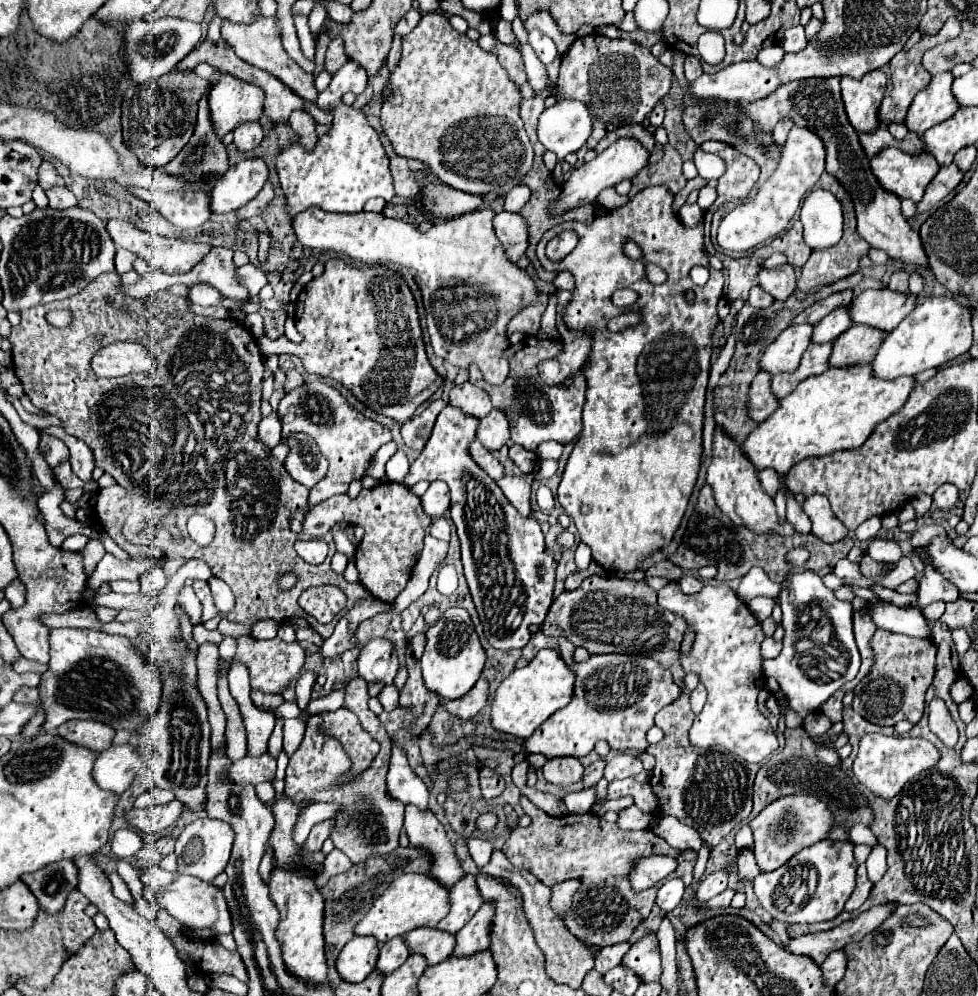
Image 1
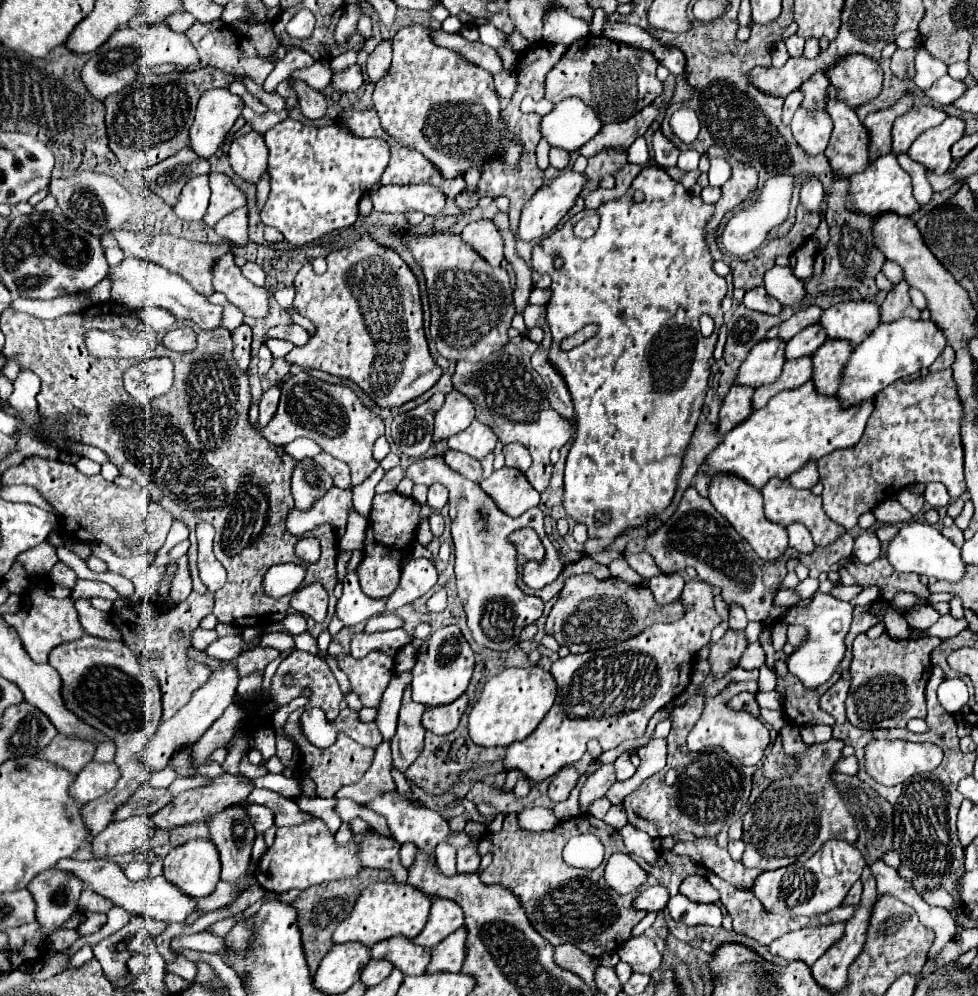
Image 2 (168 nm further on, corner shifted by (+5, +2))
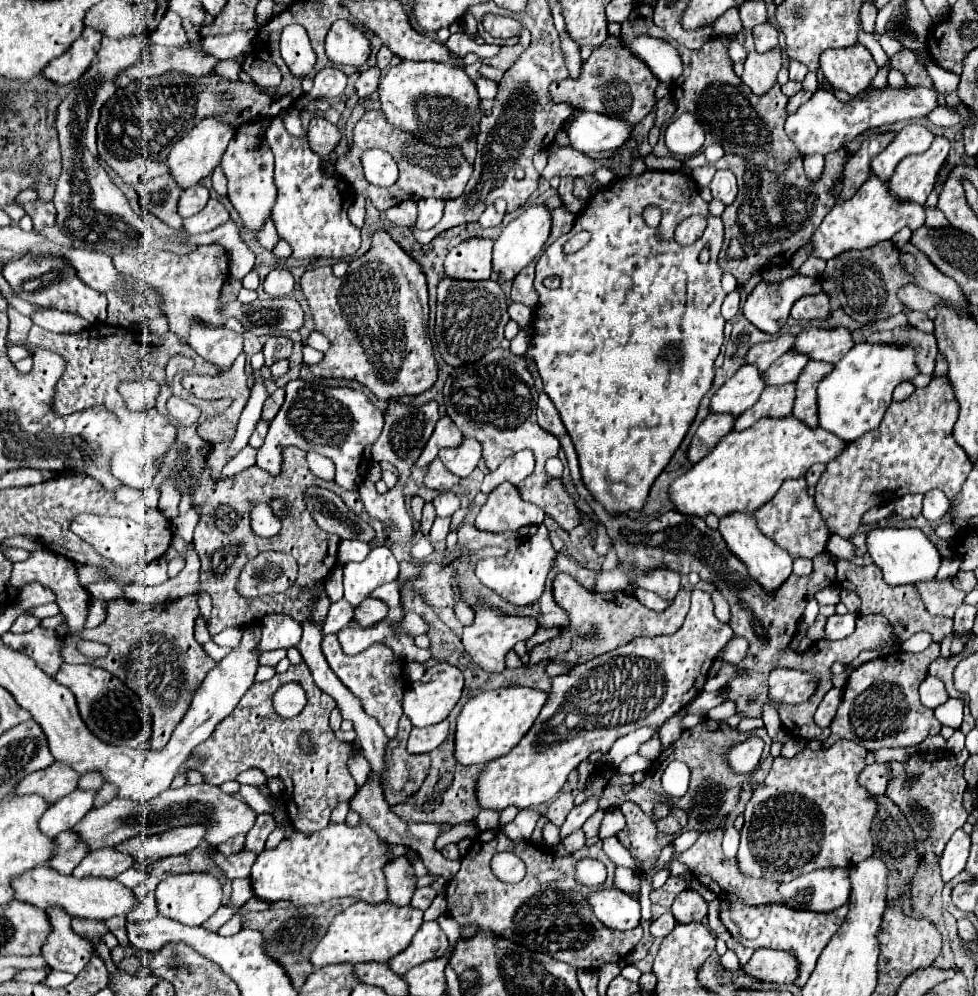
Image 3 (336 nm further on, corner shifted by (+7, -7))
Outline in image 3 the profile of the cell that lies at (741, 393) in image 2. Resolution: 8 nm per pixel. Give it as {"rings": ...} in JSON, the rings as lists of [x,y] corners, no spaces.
{"rings":[[[712,413],[708,415],[702,425],[698,427],[694,439],[692,439],[692,445],[688,449],[688,459],[692,463],[696,463],[698,459],[706,457],[714,445],[734,427],[734,415],[730,413]]]}

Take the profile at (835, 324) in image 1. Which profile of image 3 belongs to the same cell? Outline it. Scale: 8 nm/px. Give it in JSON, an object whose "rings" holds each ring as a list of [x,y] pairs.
{"rings":[[[790,349],[778,361],[774,361],[774,365],[770,365],[770,369],[764,371],[764,377],[768,381],[766,385],[782,385],[782,383],[796,381],[808,361],[810,361],[808,355]]]}

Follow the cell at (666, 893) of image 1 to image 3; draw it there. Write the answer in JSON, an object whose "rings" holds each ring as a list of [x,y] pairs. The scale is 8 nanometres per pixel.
{"rings":[[[598,891],[588,897],[596,917],[610,929],[626,931],[640,925],[640,901],[622,891]]]}

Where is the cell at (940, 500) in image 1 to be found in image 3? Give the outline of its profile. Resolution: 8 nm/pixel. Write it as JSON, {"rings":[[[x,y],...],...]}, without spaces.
{"rings":[[[932,489],[924,495],[924,509],[922,515],[932,521],[938,523],[946,513],[950,511],[950,501],[946,499],[946,495],[940,489]]]}

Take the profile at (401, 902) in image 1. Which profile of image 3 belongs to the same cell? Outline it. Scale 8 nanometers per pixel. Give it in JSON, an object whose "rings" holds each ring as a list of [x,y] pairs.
{"rings":[[[358,901],[334,917],[326,937],[318,943],[310,961],[314,969],[320,969],[330,963],[342,963],[342,961],[350,961],[350,963],[388,961],[410,945],[422,921],[424,921],[422,911],[414,909],[412,905],[398,907],[398,905],[392,905],[390,901],[370,905],[370,903]]]}

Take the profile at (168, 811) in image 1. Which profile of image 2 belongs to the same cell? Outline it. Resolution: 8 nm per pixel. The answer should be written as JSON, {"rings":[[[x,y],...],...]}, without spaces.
{"rings":[[[134,816],[122,822],[112,822],[104,832],[92,838],[92,854],[94,858],[128,854],[140,848],[154,836],[154,826],[148,816]]]}

